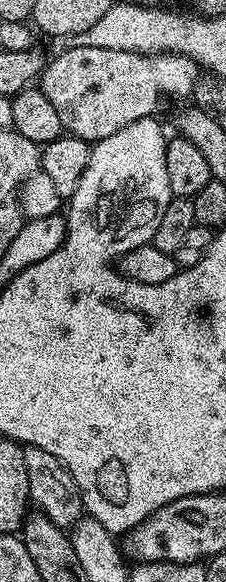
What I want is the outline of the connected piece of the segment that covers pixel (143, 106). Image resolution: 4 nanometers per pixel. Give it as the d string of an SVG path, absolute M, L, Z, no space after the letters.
M80 46L69 47L62 55L50 58L39 76L41 92L45 94L47 101L51 101L51 105L55 105L62 128L80 139L96 141L111 137L111 133L119 133L119 129L123 129L123 125L131 125L131 121L150 118L157 102L164 95L174 95L177 99L184 95L192 96L199 83L199 64L182 55L141 55L137 51Z

